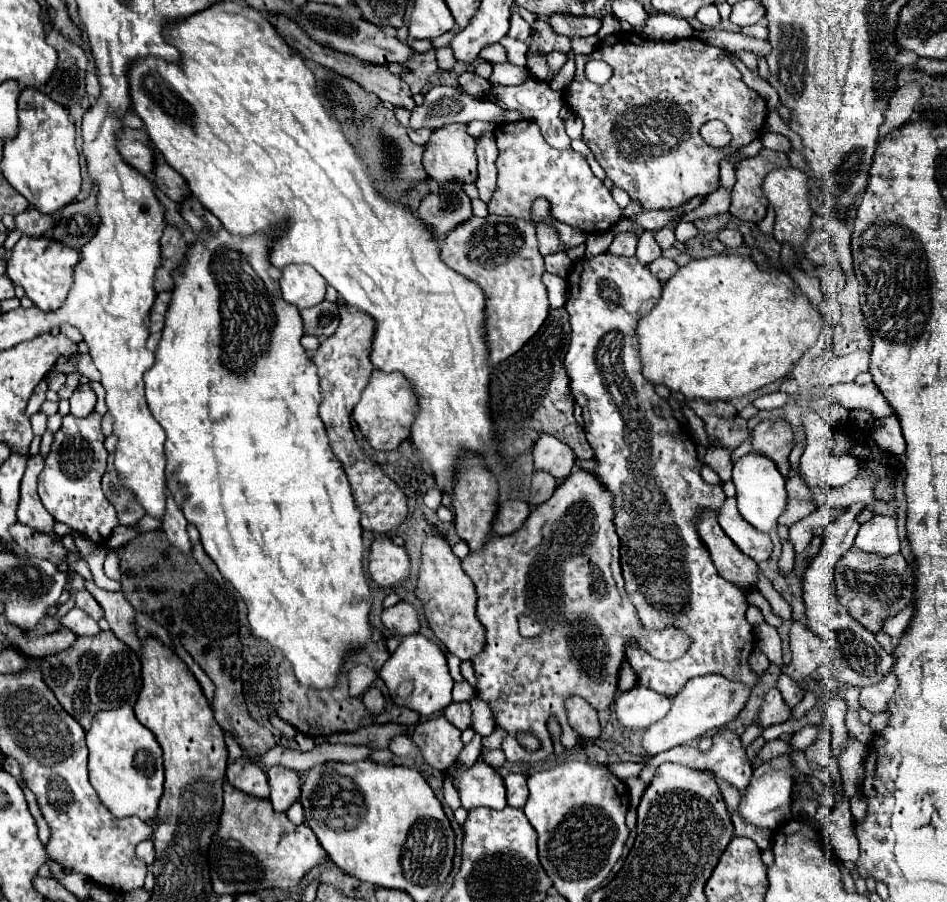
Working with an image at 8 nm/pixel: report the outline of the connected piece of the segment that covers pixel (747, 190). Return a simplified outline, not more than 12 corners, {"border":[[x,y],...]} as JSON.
{"border":[[761,149],[737,165],[731,215],[759,223],[763,179],[789,167],[785,153]]}

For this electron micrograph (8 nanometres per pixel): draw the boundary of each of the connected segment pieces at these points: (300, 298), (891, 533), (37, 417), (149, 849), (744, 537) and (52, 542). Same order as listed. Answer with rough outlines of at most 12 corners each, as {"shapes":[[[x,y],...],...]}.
{"shapes":[[[311,265],[283,269],[283,299],[297,309],[325,299],[327,281]],[[873,515],[860,525],[859,549],[891,555],[899,551],[897,523]],[[37,411],[31,415],[35,435],[43,435],[47,429],[47,415]],[[151,841],[137,845],[137,855],[151,865],[155,849]],[[735,499],[719,511],[719,525],[741,553],[769,559],[771,537],[749,525]],[[23,523],[11,527],[17,545],[57,567],[69,551],[61,537]]]}

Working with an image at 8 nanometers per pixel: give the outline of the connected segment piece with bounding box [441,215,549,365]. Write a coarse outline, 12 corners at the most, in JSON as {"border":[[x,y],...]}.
{"border":[[471,217],[441,259],[485,293],[489,365],[547,319],[533,223]]}

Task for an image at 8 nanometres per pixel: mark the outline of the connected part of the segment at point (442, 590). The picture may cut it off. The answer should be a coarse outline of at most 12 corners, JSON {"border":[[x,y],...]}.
{"border":[[427,537],[415,595],[461,661],[483,651],[475,585],[443,537]]}

